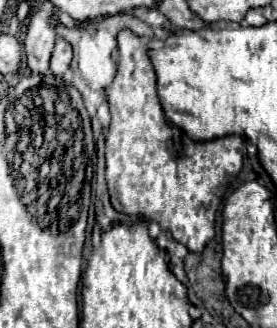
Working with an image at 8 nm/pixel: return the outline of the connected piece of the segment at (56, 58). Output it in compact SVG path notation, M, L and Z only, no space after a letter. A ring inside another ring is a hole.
M57 39L53 55L51 55L51 71L55 75L63 75L71 63L71 45L65 39Z

